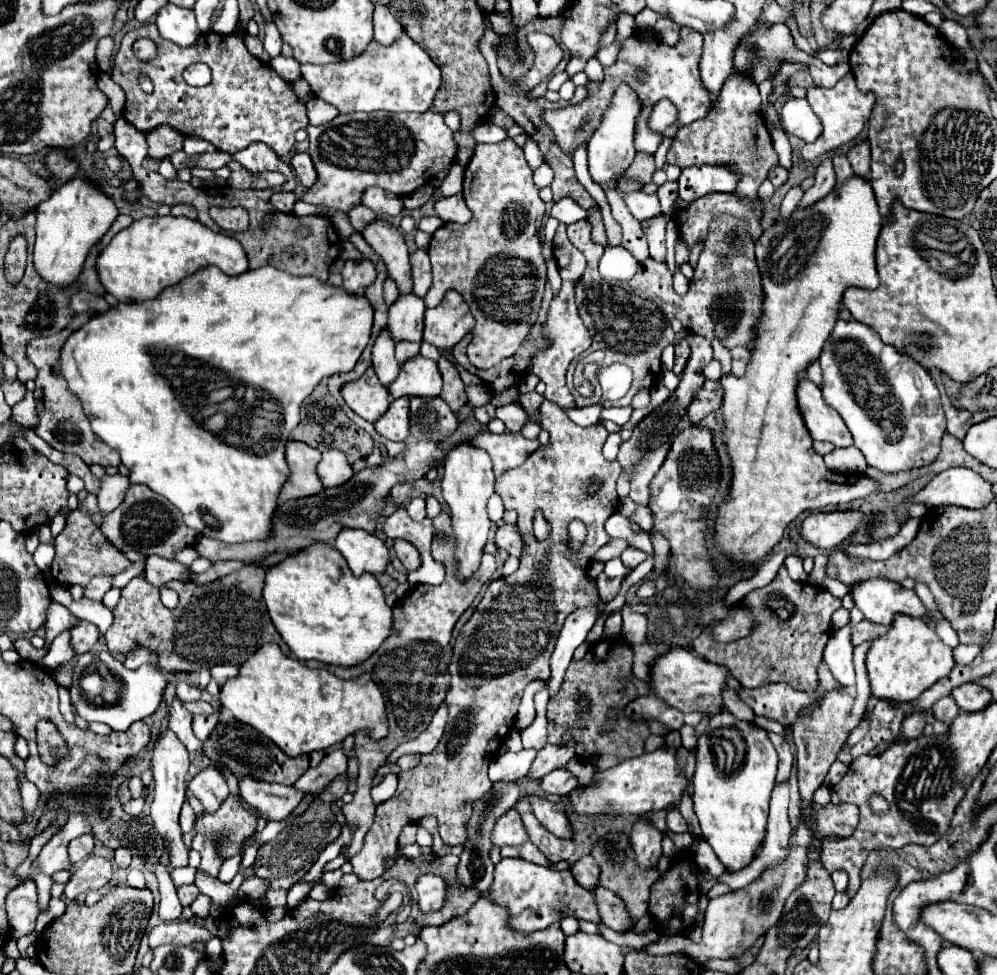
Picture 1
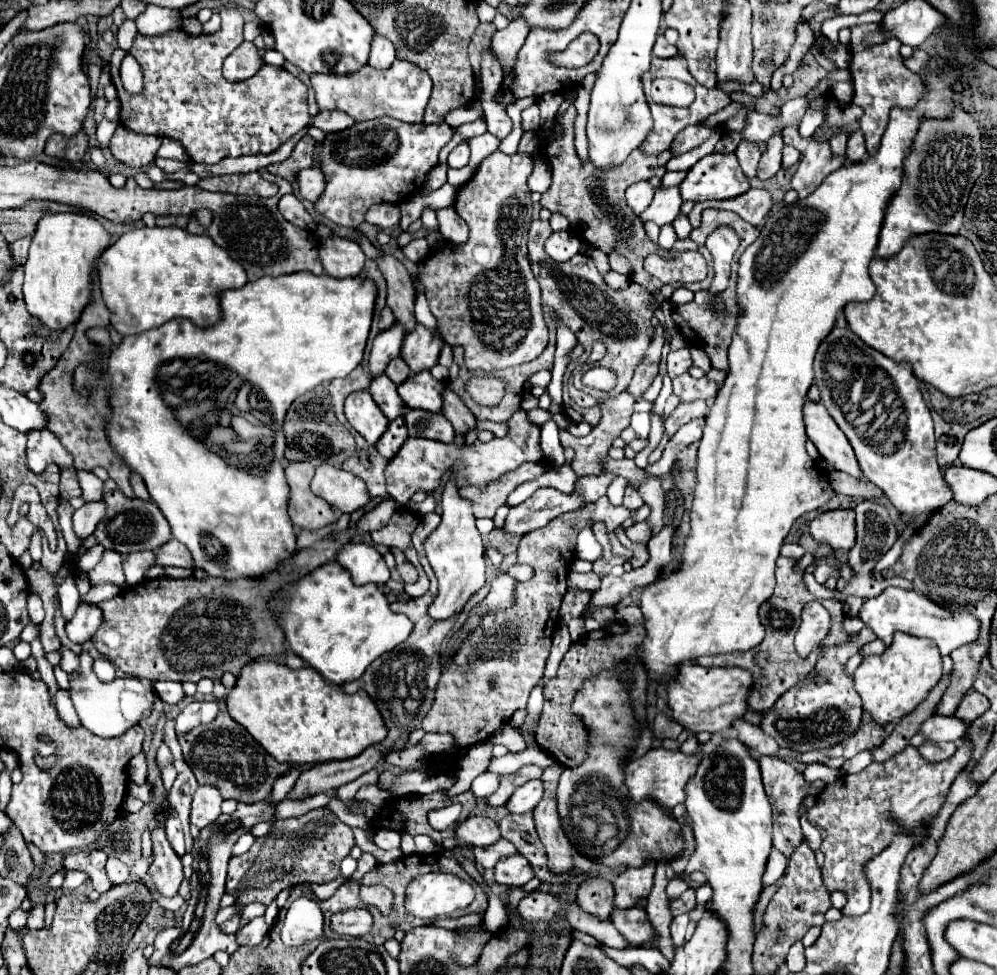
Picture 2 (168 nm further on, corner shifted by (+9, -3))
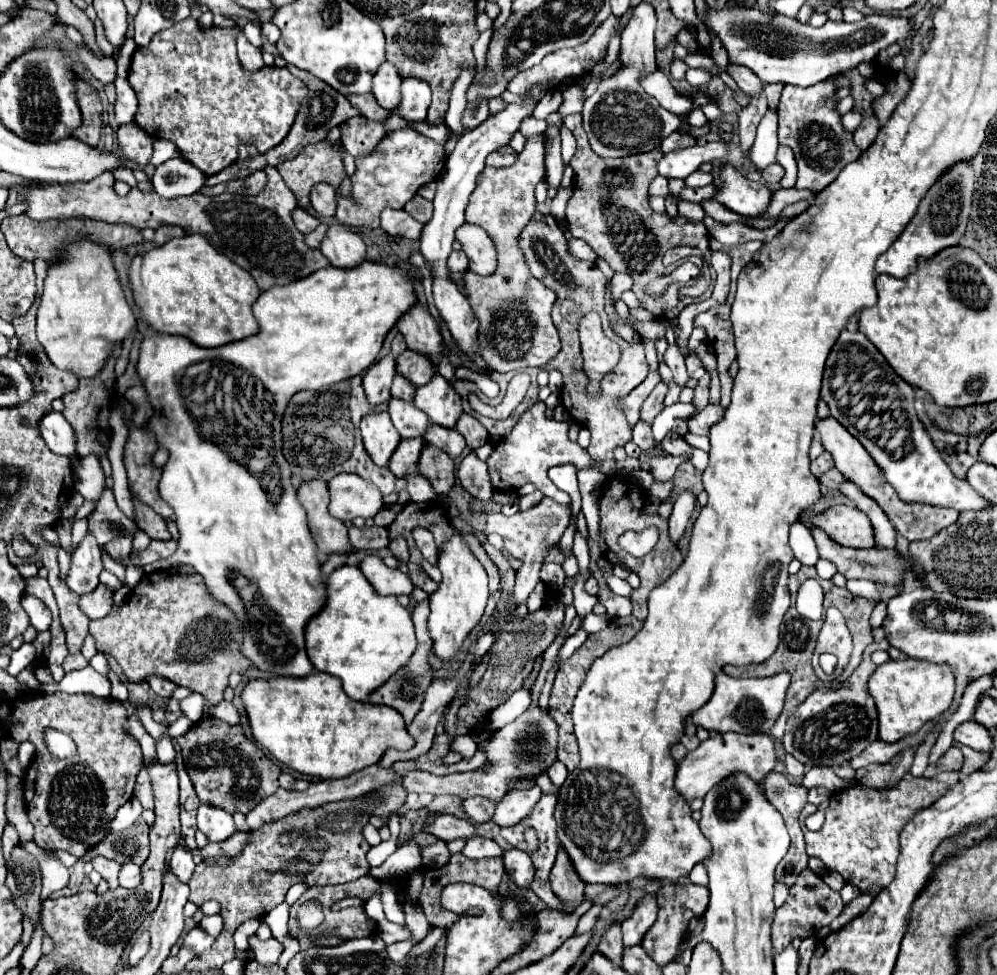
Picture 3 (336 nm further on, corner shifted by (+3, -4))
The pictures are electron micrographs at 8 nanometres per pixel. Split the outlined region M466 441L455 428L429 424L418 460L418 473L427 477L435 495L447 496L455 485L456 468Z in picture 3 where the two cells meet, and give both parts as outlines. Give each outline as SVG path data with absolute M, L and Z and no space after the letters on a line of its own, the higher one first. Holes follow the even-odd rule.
M436 423L428 425L424 434L424 442L439 447L443 452L449 454L453 460L460 459L466 446L466 441L459 431L455 428L443 428Z
M424 442L418 460L418 473L427 477L435 495L447 496L456 482L457 463L439 447Z

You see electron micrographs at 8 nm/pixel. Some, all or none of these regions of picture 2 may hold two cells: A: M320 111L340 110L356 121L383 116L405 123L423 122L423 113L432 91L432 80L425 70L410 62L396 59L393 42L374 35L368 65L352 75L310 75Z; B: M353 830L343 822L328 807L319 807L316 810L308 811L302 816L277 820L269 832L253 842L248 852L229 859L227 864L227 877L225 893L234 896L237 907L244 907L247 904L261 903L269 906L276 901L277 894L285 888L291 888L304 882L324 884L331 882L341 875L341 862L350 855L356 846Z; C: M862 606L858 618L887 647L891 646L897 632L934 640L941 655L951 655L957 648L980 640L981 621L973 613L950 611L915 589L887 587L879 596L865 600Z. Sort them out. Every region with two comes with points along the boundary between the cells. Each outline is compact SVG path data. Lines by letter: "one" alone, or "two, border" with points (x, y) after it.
A: two, border (396, 59), (389, 67), (383, 70), (367, 65)
B: one
C: one

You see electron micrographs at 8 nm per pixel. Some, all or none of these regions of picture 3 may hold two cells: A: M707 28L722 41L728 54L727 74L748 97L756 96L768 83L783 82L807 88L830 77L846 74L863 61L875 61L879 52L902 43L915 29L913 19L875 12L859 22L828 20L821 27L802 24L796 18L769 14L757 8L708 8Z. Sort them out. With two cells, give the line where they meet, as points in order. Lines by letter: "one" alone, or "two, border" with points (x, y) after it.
A: two, border (729, 63), (747, 66), (763, 84)

